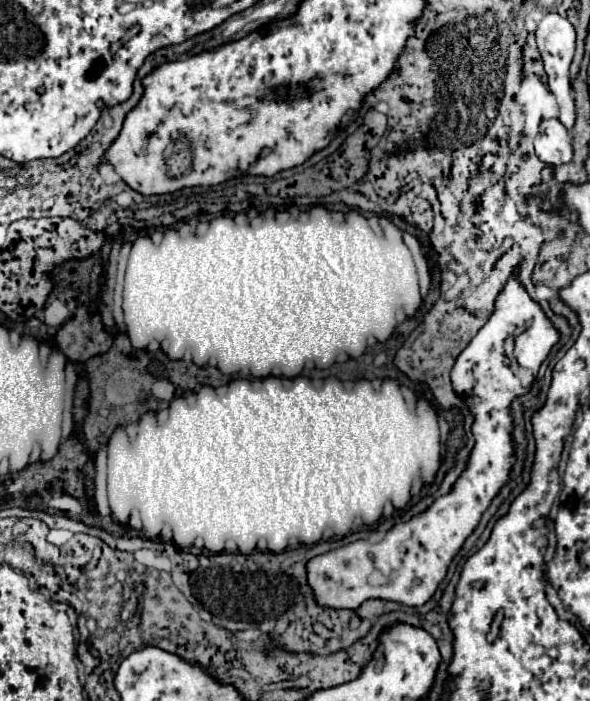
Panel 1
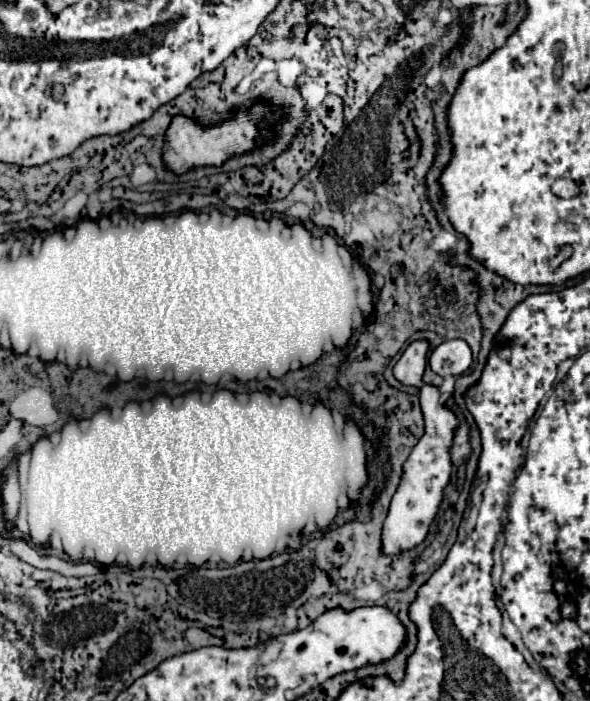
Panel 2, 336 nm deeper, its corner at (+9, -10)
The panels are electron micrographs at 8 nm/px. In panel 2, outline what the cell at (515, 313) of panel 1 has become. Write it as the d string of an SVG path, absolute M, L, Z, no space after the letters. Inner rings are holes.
M428 384L420 386L420 404L426 420L426 434L420 438L420 442L410 452L410 458L402 466L402 478L392 498L392 512L388 512L388 518L384 522L384 532L382 532L384 554L410 550L426 538L430 522L434 520L438 506L442 502L442 492L450 482L450 470L452 470L450 444L458 420L454 418L452 410L438 404L438 398L440 398L440 390L436 386L428 386Z

